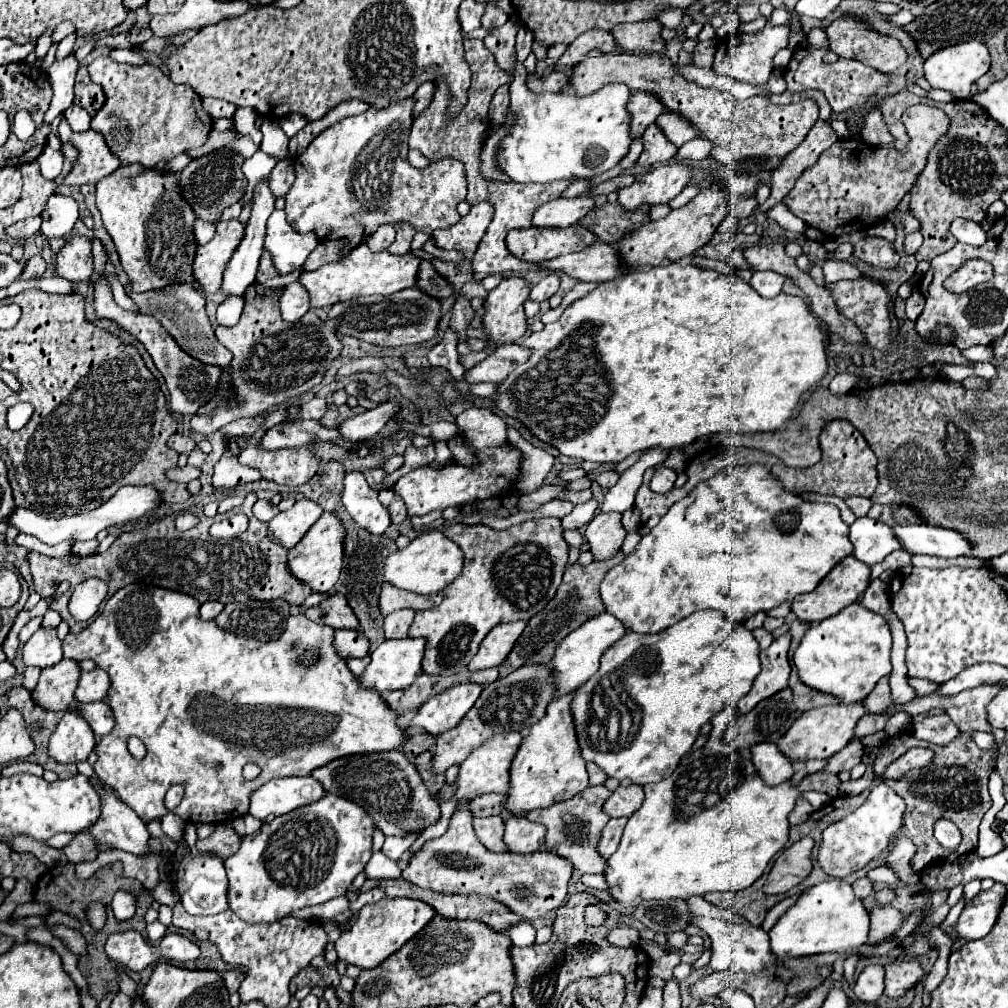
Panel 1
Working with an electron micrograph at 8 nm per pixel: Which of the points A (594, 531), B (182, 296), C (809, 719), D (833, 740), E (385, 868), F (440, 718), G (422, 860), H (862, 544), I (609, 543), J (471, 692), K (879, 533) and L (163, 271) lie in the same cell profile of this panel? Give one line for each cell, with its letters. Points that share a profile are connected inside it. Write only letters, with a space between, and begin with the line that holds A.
A I
B
C D
E
F J
G
H K
L

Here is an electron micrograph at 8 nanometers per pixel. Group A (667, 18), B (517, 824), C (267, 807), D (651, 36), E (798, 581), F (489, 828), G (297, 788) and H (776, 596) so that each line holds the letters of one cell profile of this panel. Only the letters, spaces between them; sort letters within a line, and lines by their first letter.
A
B
C G
D
E H
F

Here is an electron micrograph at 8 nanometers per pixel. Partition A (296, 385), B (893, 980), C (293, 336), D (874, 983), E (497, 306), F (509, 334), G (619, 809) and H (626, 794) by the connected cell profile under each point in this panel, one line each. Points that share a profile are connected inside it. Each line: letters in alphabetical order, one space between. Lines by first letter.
A C
B
D
E F
G H

